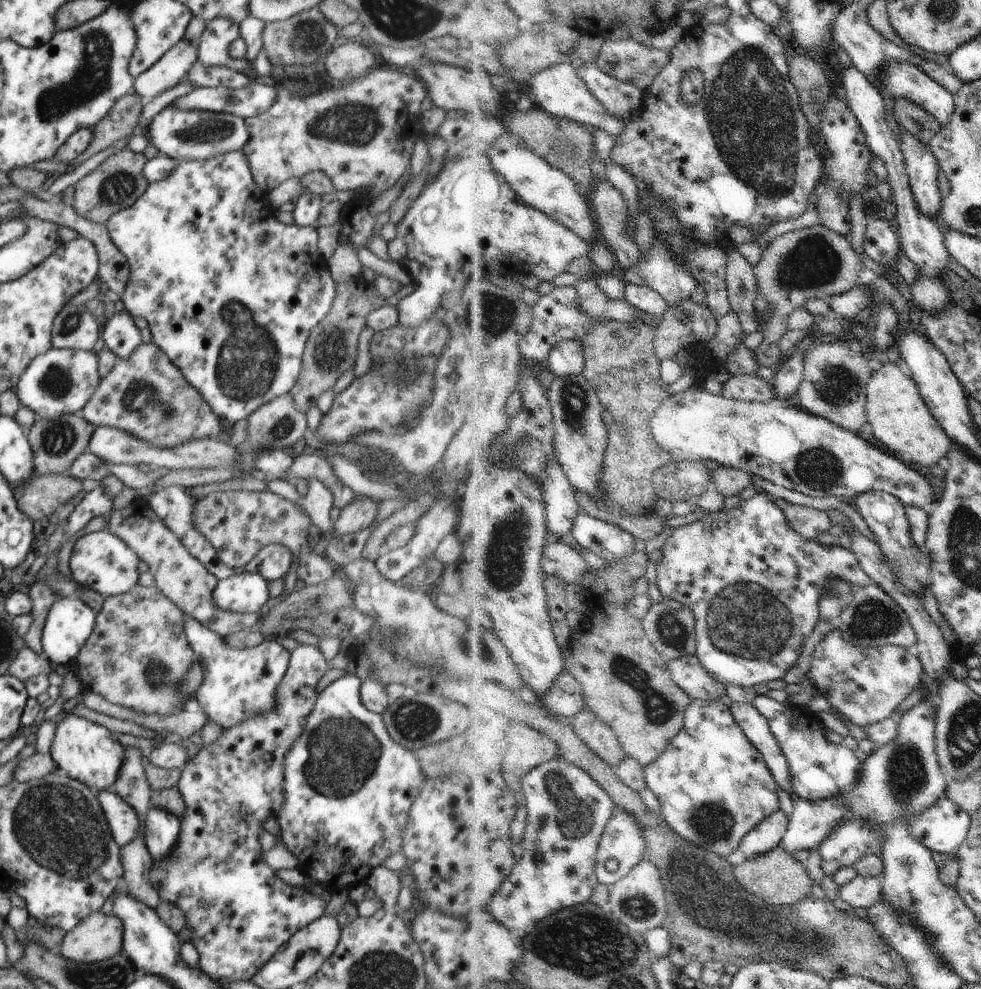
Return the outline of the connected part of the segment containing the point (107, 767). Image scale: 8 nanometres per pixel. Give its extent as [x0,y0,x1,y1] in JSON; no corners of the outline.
[49,713,124,792]

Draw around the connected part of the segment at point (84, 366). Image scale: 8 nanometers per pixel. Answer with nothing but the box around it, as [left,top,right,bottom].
[16,348,101,420]

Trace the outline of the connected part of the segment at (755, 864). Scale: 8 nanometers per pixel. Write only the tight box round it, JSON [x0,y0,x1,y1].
[736,846,819,904]

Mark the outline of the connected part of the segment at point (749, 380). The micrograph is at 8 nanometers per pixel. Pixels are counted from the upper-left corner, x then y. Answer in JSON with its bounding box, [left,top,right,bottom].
[724,375,776,402]

